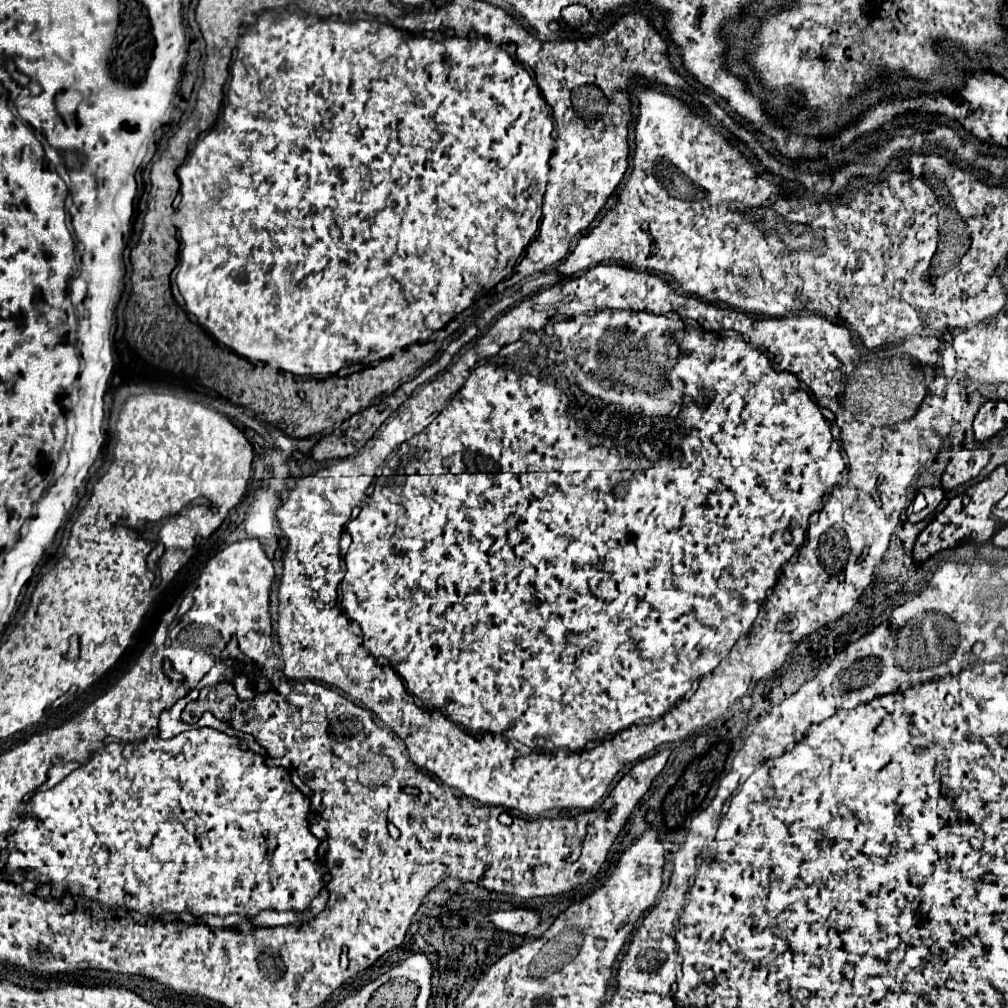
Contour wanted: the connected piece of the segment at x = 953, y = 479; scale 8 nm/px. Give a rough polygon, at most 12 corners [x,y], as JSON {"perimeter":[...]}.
{"perimeter":[[987,448],[953,454],[941,484],[953,490],[987,466]]}

